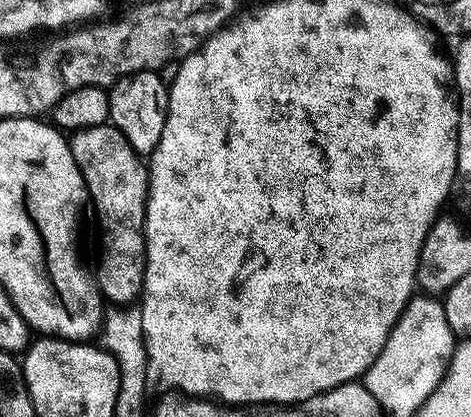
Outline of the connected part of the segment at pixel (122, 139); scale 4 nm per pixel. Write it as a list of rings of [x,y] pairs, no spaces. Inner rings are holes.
[[[111,124],[75,131],[70,141],[74,160],[86,180],[91,209],[96,209],[96,222],[100,225],[100,263],[94,266],[96,284],[109,303],[127,307],[135,303],[144,292],[144,217],[148,203],[148,168],[145,159],[136,154],[134,148],[130,148],[126,136],[122,136],[122,132],[118,132],[118,128]]]

